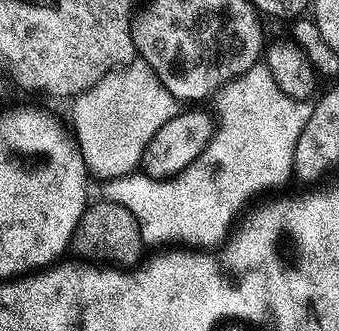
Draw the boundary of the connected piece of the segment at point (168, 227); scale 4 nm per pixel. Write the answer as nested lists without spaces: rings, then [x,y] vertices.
[[[261,62],[246,70],[246,74],[225,84],[216,93],[214,103],[216,114],[214,112],[215,128],[212,137],[202,154],[198,154],[198,158],[194,158],[194,162],[190,162],[186,170],[182,170],[170,180],[145,179],[144,184],[132,184],[128,192],[119,193],[120,203],[126,206],[126,210],[130,210],[130,214],[134,214],[145,245],[164,246],[167,245],[164,244],[167,240],[181,240],[184,243],[181,245],[197,246],[202,250],[223,245],[251,196],[293,179],[294,150],[298,146],[298,138],[302,135],[306,122],[310,122],[312,113],[312,104],[309,101],[295,100],[290,98],[290,94],[282,94],[282,90],[278,90],[278,82],[274,82],[270,74],[268,65]]]

